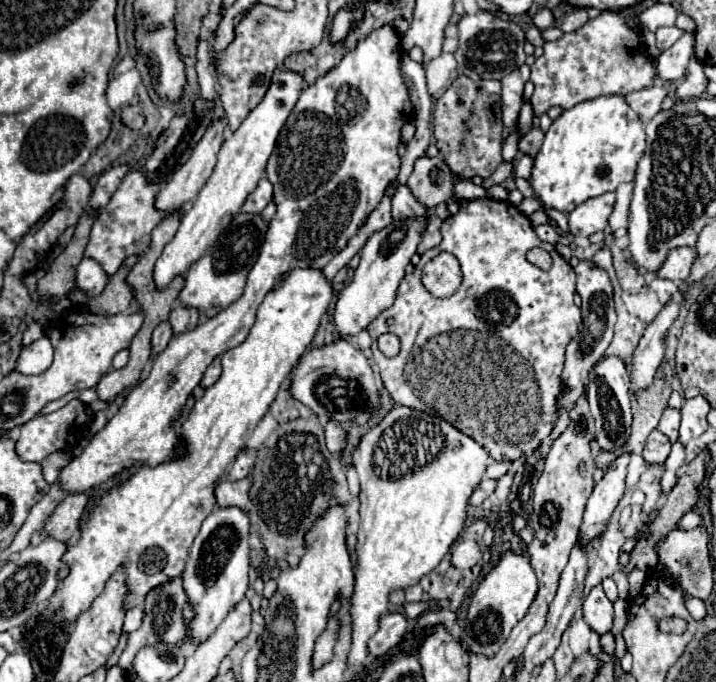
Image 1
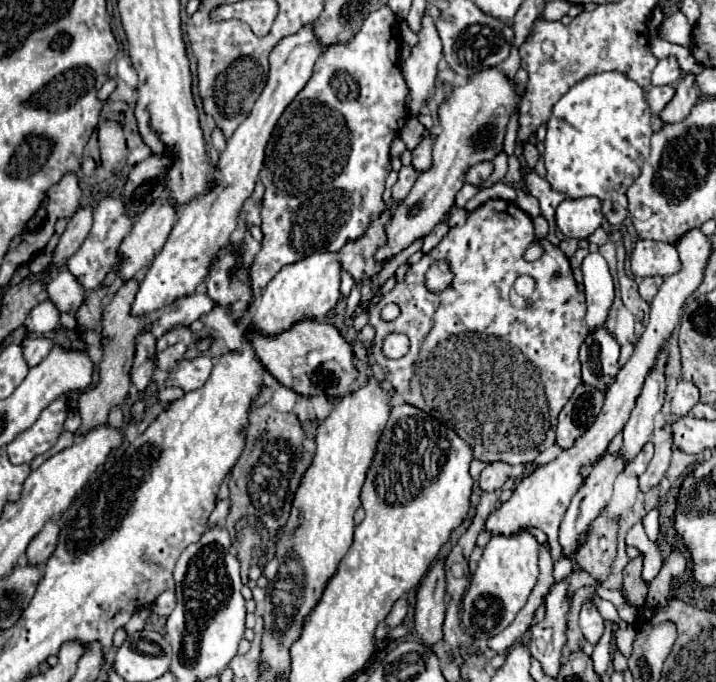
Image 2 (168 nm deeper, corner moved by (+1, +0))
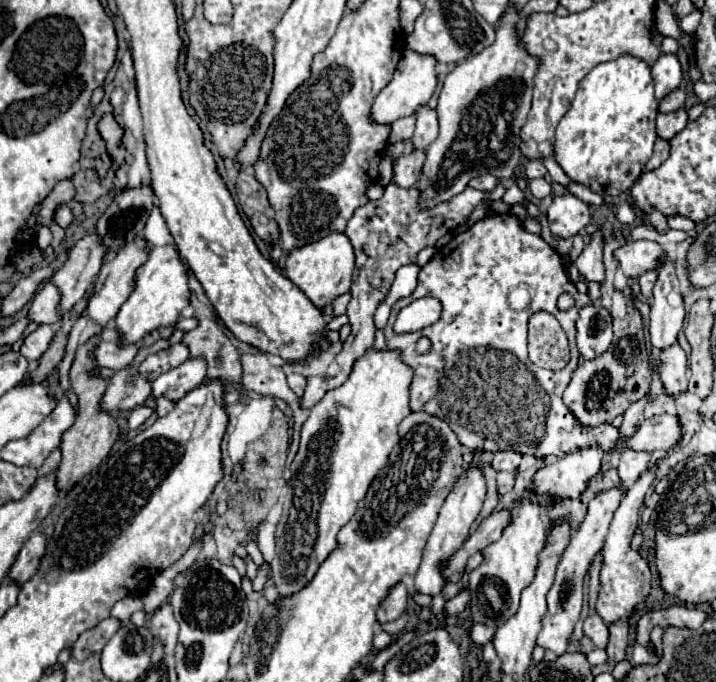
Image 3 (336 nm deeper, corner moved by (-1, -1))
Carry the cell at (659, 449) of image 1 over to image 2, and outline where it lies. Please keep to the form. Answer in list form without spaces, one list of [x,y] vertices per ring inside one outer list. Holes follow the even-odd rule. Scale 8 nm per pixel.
[[[648,441],[648,443],[640,449],[640,453],[624,467],[624,475],[628,475],[628,477],[638,477],[638,475],[642,475],[642,471],[646,471],[646,467],[648,467],[648,463],[650,463],[650,459],[652,459],[652,453],[654,453],[654,445]]]

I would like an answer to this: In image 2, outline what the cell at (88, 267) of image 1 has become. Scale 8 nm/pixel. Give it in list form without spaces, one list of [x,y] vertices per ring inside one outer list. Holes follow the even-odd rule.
[[[62,269],[56,277],[46,283],[46,293],[60,313],[74,313],[84,299],[82,287],[78,287],[74,275],[70,275],[70,271],[66,269]]]

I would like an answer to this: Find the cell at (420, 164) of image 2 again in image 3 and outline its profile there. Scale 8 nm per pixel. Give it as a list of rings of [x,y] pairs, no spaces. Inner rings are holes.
[[[422,106],[416,110],[416,130],[412,136],[412,144],[416,150],[426,150],[428,144],[432,144],[438,136],[438,120],[436,112],[428,106]]]

